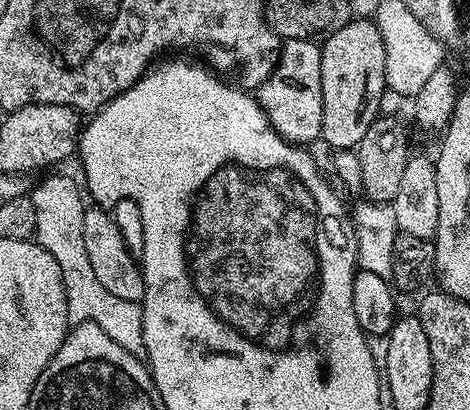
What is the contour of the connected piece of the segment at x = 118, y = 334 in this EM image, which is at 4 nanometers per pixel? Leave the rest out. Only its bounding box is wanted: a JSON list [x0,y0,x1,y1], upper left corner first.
[28,172,145,355]

